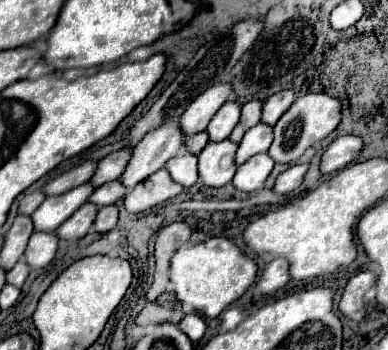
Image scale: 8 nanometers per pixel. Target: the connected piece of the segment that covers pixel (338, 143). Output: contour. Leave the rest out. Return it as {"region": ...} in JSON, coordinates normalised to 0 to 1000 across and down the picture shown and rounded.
{"region":[[[869,389],[827,446],[827,491],[863,497],[920,457],[936,429],[936,400],[925,389]]]}

